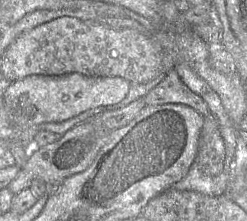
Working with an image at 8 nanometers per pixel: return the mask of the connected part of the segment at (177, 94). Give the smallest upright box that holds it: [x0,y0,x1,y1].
[143,69,210,117]

